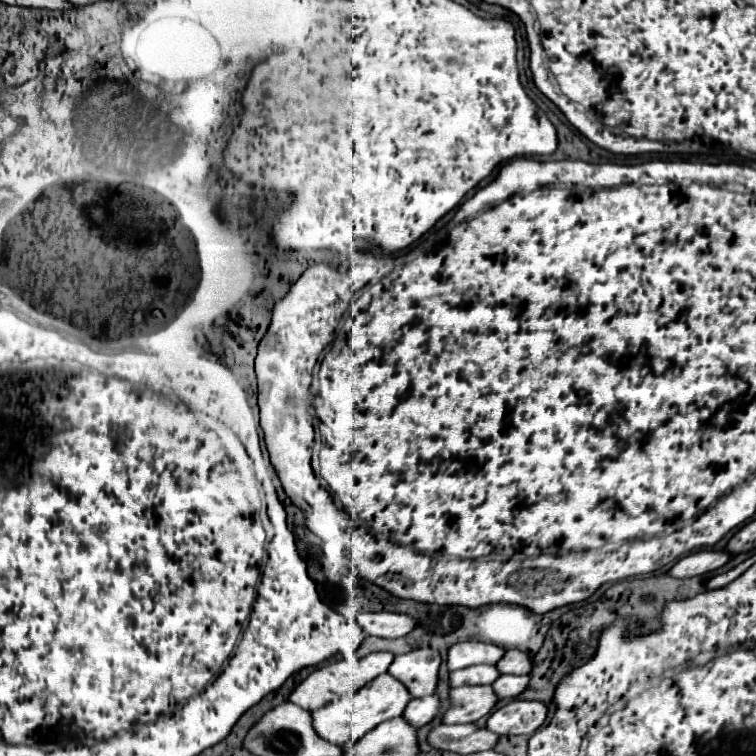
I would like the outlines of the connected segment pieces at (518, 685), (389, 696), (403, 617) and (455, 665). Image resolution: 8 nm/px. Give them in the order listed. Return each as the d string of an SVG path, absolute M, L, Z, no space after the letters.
M502 675L498 681L492 683L492 687L500 699L504 697L514 699L528 687L528 681L530 681L528 675Z
M384 673L384 675L378 675L370 685L364 685L360 691L352 695L344 695L338 701L332 701L326 707L314 711L312 713L314 729L322 739L344 747L346 743L356 743L358 739L362 739L362 735L378 727L378 723L400 717L410 701L412 701L410 691L406 691L406 687L398 679L394 679L390 673Z
M374 613L374 615L362 615L360 625L374 633L374 637L382 639L396 639L404 637L414 629L414 619L406 613Z
M478 639L456 643L448 651L448 671L464 669L478 663L498 663L498 659L502 659L504 653L506 651L502 647Z

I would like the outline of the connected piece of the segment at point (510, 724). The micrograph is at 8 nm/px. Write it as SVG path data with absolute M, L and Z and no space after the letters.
M514 699L488 717L488 729L498 735L532 735L542 727L546 715L546 703Z

